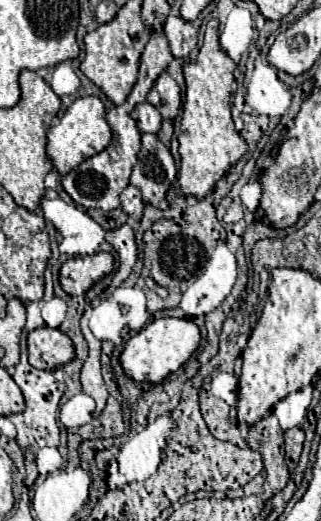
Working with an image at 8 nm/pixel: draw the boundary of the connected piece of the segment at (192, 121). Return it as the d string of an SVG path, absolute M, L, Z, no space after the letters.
M218 20L206 24L204 44L198 52L196 62L184 64L186 78L186 98L182 102L182 122L180 122L180 170L178 170L178 196L194 196L202 200L216 182L246 154L248 146L234 130L230 116L230 86L234 82L236 64L218 44Z

